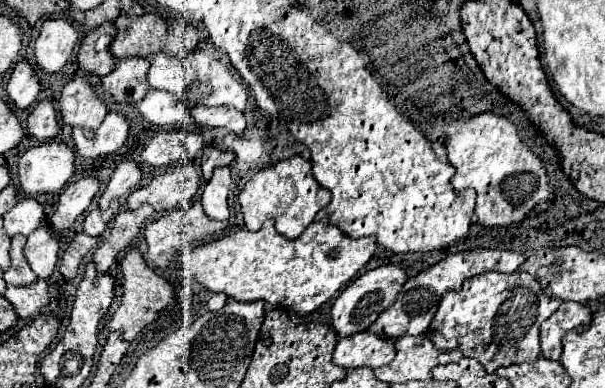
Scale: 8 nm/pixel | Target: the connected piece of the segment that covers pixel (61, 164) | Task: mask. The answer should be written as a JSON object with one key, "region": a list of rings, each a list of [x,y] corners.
{"region":[[[41,143],[19,159],[19,185],[27,195],[57,193],[75,171],[75,155],[63,143]]]}

